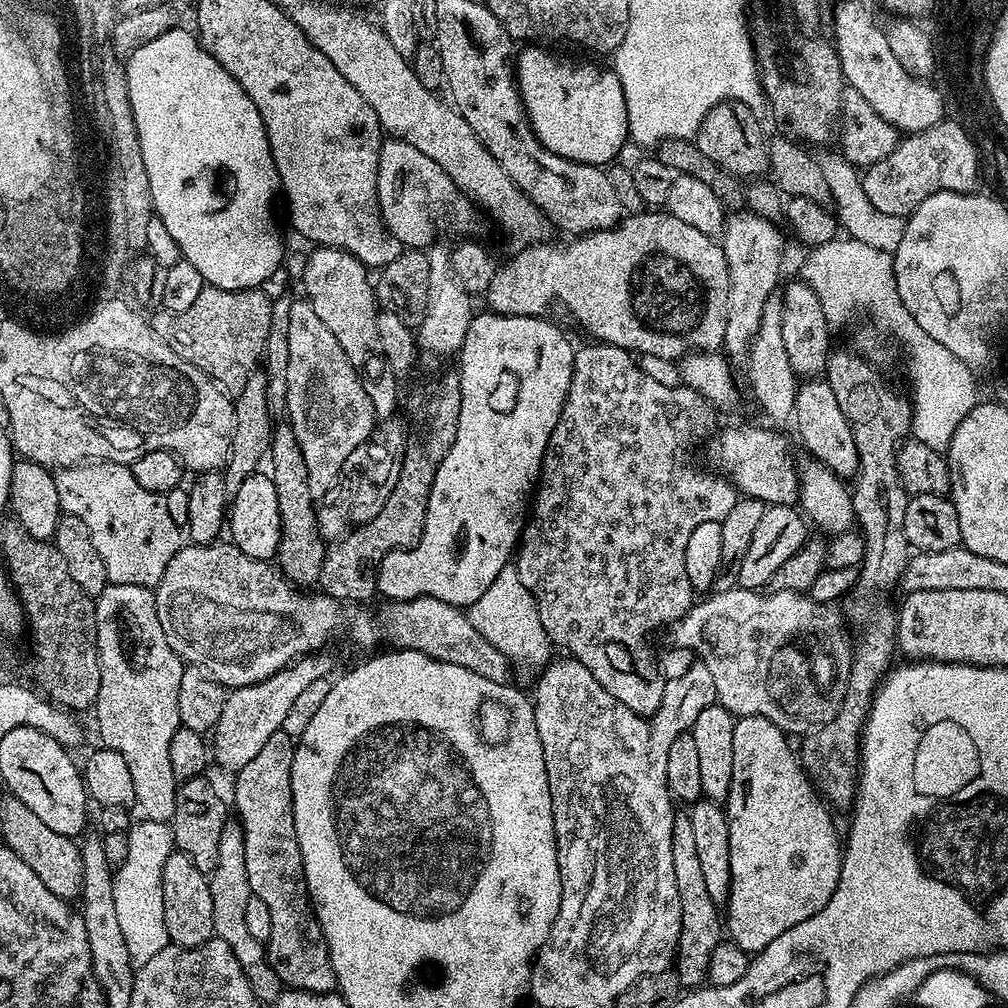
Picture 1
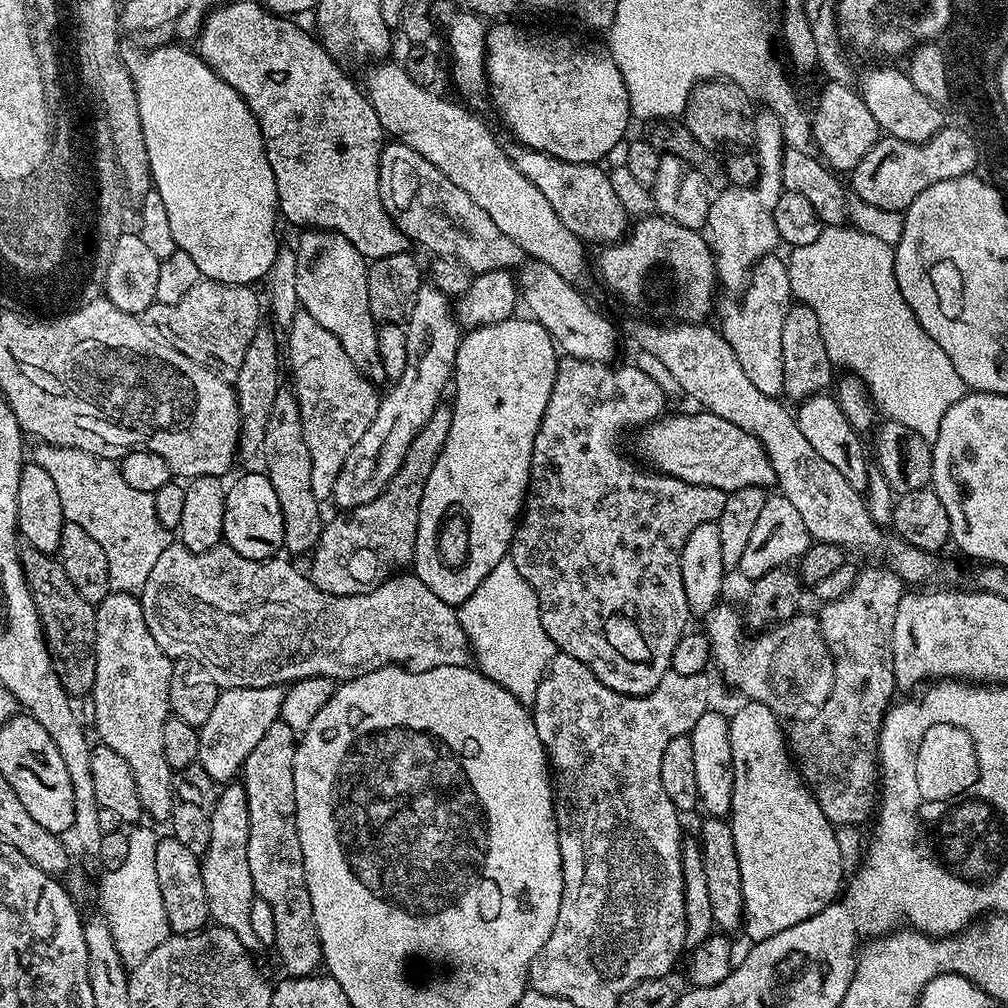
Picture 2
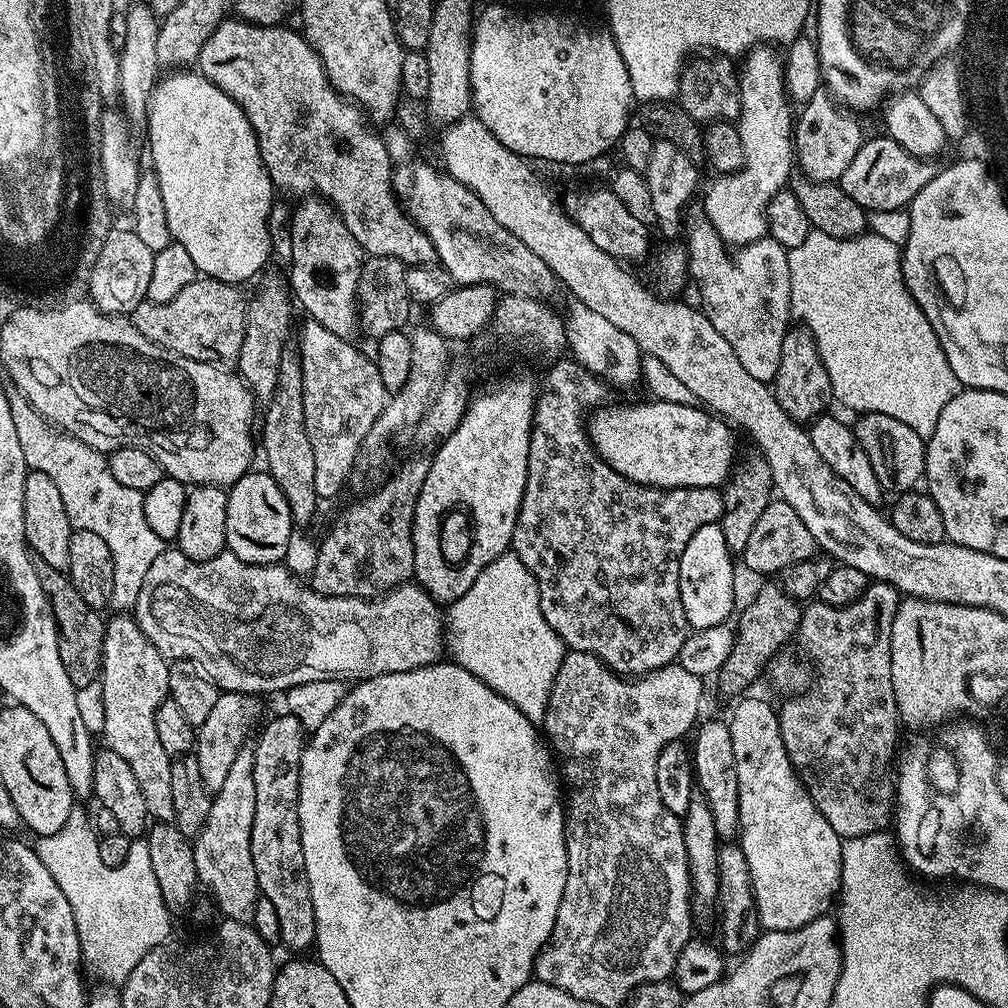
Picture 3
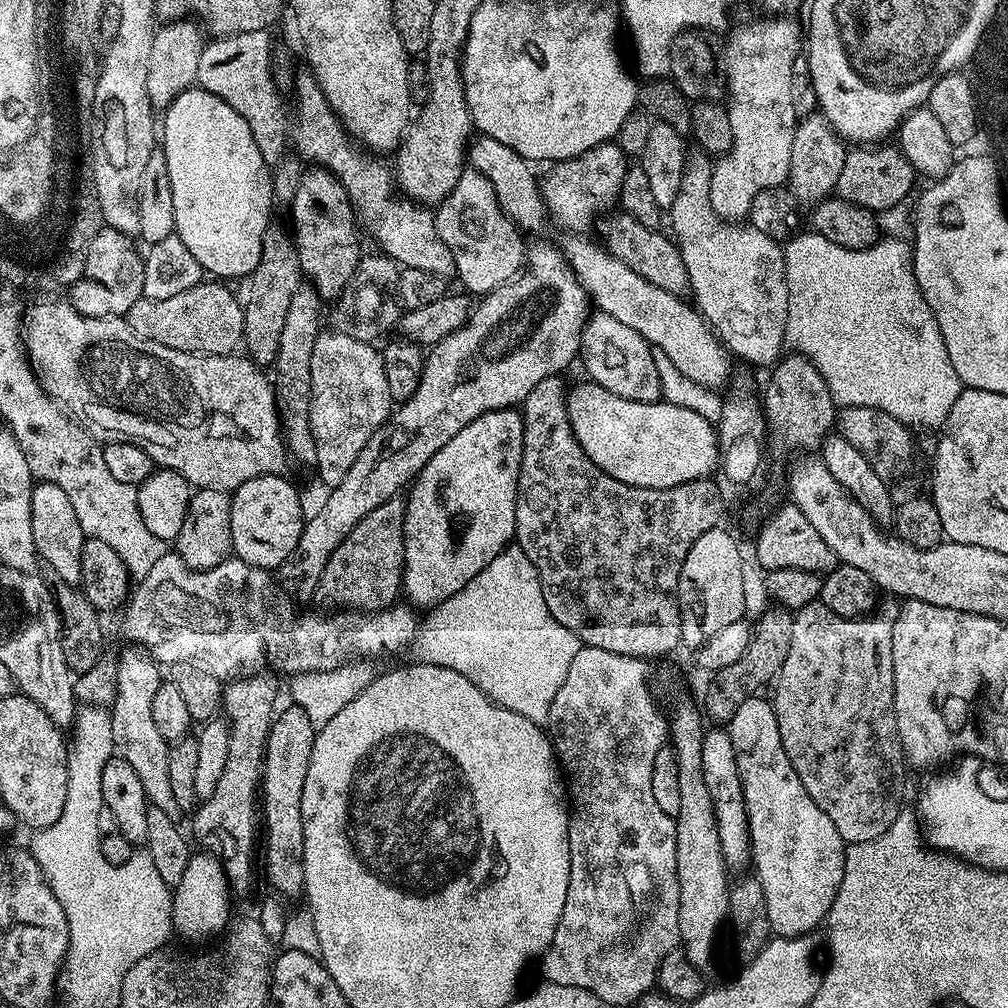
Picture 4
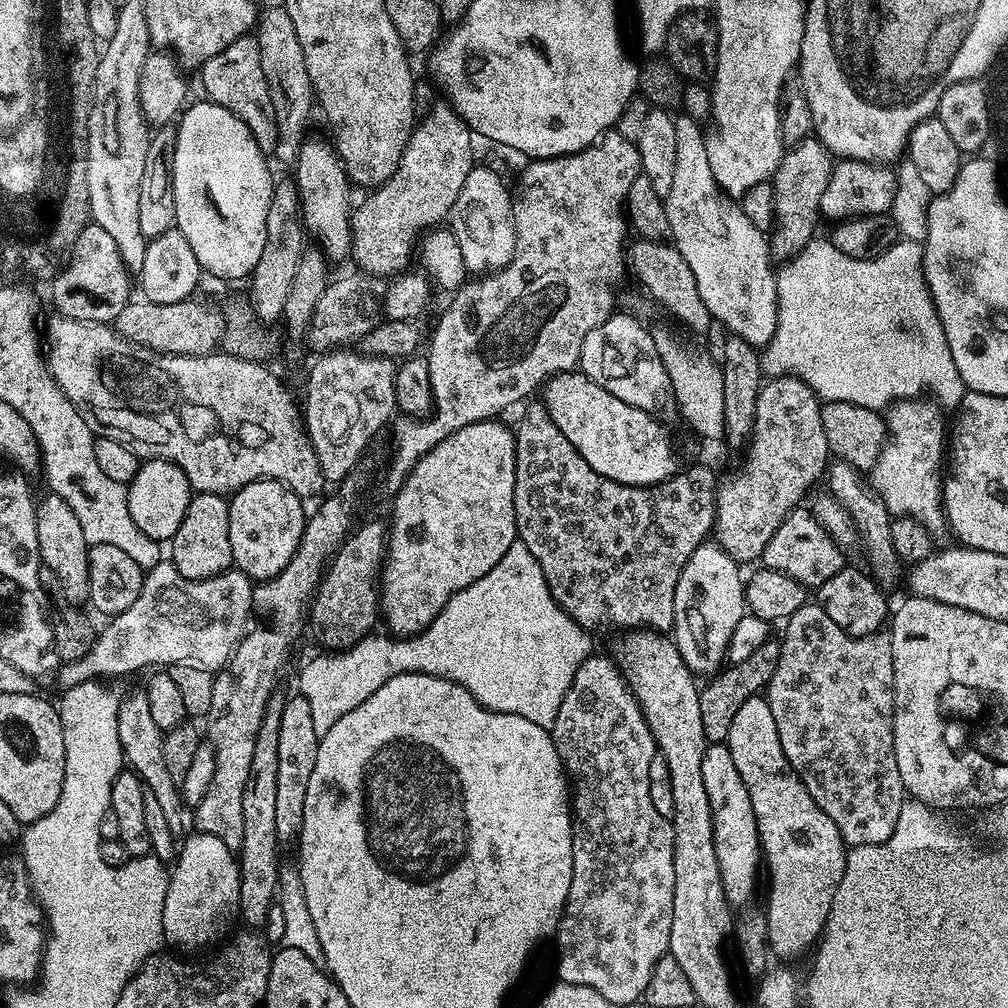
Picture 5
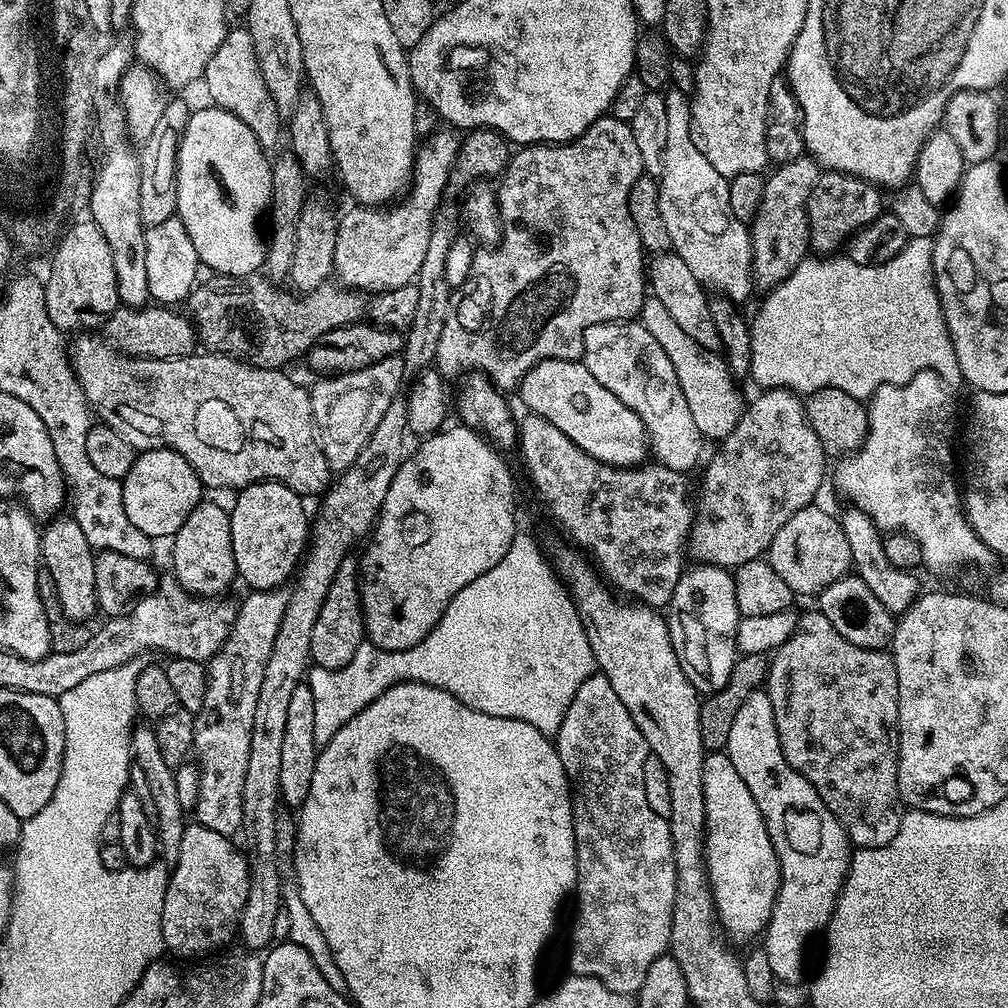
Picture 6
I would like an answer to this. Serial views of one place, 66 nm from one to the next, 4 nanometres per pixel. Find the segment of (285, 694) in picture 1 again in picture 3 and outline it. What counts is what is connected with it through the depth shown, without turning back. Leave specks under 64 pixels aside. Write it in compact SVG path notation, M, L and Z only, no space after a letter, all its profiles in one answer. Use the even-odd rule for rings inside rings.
M221 691L218 702L214 702L206 722L196 728L194 755L198 758L202 782L206 782L209 792L215 794L222 790L222 781L227 777L234 758L238 758L238 750L242 750L249 743L253 735L252 720L260 716L260 700L261 697L256 694Z

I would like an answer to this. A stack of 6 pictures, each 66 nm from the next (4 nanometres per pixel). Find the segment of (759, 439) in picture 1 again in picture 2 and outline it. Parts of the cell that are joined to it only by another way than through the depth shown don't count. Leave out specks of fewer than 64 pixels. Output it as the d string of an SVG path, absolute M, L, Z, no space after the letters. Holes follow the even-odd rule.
M695 411L689 416L665 415L653 420L639 433L639 459L649 469L687 484L717 488L725 494L743 488L768 490L771 484L773 487L777 483L774 466L754 434L746 434L742 426L734 426L734 422L726 422L726 418L713 412Z

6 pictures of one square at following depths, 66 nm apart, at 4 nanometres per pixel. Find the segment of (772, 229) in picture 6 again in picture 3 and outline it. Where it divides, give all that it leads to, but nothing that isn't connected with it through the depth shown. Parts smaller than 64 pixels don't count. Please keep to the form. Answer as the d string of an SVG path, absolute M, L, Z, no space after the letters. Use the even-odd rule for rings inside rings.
M826 90L816 92L810 102L803 104L794 120L794 160L799 171L819 184L839 182L842 174L846 174L846 169L850 167L854 154L858 154L866 139L866 133L860 129L860 124L855 119L859 120L851 111L837 104L835 98Z

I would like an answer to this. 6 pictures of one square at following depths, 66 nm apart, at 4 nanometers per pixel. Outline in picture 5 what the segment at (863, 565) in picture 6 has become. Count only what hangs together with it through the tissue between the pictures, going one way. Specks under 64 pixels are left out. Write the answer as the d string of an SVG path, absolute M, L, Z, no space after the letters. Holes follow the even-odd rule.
M833 459L826 469L827 491L848 512L852 524L856 528L859 547L864 547L864 556L872 563L870 572L877 581L892 580L896 571L902 568L898 554L894 550L894 544L890 542L890 526L894 519L888 507L882 502L878 493L872 491L869 481L862 477L861 469L853 464L847 464L845 460Z

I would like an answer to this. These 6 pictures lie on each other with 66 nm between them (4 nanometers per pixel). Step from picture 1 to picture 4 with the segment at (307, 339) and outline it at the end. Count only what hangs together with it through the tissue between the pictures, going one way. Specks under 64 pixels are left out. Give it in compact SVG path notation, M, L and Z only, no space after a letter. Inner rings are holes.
M335 330L321 331L314 342L314 354L310 354L310 430L314 434L316 458L314 467L325 484L331 490L346 478L354 458L370 442L374 430L378 430L388 419L394 408L390 386L386 386L386 370L381 349L367 340L355 340Z

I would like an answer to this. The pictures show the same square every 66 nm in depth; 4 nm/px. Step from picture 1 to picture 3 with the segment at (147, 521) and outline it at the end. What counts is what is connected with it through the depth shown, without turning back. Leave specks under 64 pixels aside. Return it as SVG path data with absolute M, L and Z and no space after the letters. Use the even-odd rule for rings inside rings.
M23 396L11 397L14 414L14 430L18 430L18 442L22 445L22 458L33 472L46 474L58 485L66 515L70 517L73 529L90 530L110 546L110 558L114 562L114 590L110 594L110 608L113 613L124 614L135 609L142 581L150 571L150 565L158 554L162 554L166 541L158 538L146 522L144 493L129 490L110 474L108 456L96 448L84 444L48 423Z

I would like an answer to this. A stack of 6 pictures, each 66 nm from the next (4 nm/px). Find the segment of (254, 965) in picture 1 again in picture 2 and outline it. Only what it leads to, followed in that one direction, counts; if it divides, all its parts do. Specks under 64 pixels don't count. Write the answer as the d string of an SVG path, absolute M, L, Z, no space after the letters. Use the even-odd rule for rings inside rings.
M229 782L219 789L214 806L214 818L210 820L210 842L206 846L200 861L202 870L202 886L206 886L206 902L208 903L209 917L219 927L230 930L249 950L260 948L257 936L250 923L250 906L256 897L254 877L250 875L250 861L246 855L246 842L250 842L250 810L246 806L246 790L243 783Z

